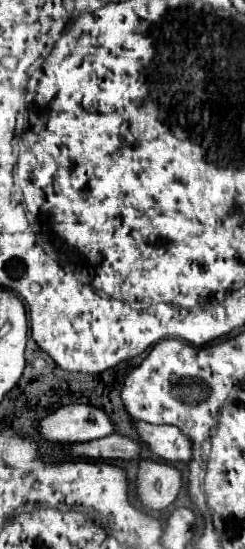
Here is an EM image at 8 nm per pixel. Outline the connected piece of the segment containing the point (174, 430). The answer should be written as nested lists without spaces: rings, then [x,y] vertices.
[[[134,421],[134,427],[138,431],[138,439],[142,445],[146,445],[158,459],[166,463],[182,461],[186,463],[192,453],[192,443],[188,443],[188,437],[180,435],[178,427],[168,425],[150,425]]]

